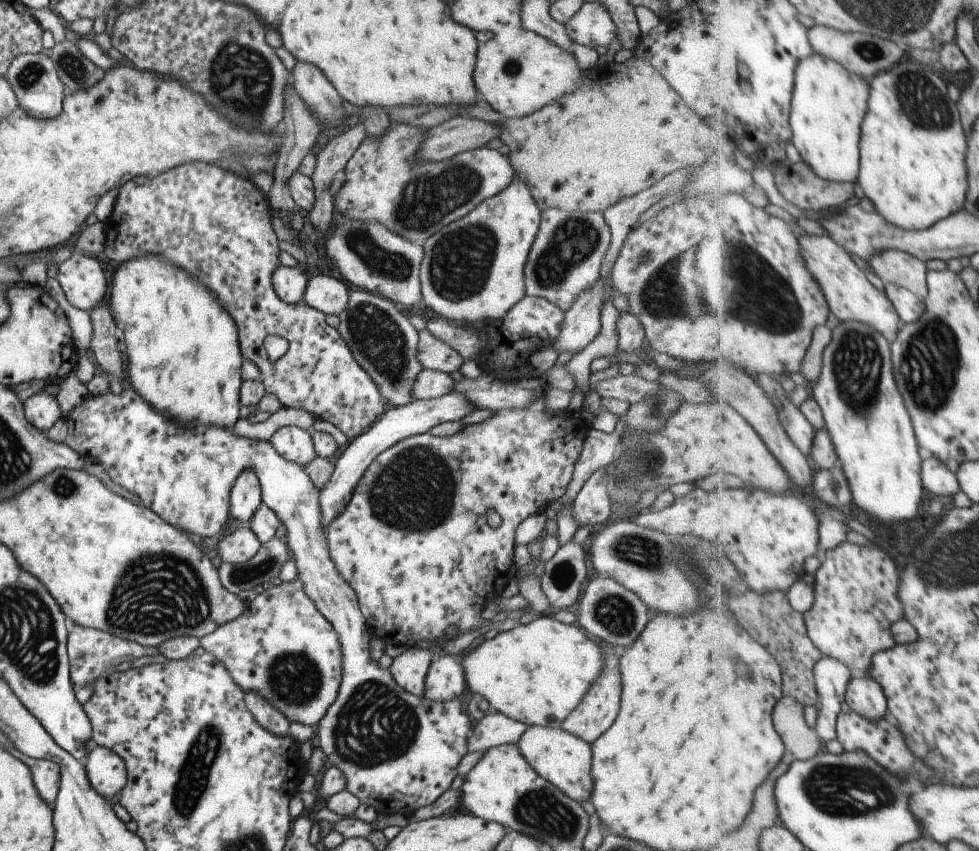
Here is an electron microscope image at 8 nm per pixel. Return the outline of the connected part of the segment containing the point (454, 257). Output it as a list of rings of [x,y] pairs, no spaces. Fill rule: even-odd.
[[[512,173],[509,186],[497,196],[484,200],[471,212],[443,226],[423,242],[423,258],[419,264],[421,302],[445,321],[460,324],[501,320],[513,304],[526,294],[523,267],[540,222],[540,212],[521,176]]]

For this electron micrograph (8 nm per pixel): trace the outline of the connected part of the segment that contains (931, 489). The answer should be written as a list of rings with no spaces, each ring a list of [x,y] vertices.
[[[937,456],[929,457],[922,465],[923,488],[932,497],[954,496],[961,491],[958,474],[951,472]]]

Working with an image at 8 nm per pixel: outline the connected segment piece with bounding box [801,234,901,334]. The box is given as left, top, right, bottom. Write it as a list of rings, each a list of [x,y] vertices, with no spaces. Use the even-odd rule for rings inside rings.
[[[807,235],[801,238],[801,250],[807,262],[809,272],[819,282],[830,311],[841,322],[857,320],[863,324],[869,324],[881,334],[897,332],[901,317],[895,305],[889,300],[886,291],[881,292],[875,288],[869,280],[865,279],[865,272],[853,262],[851,256],[843,246],[839,246],[836,240],[829,235]]]

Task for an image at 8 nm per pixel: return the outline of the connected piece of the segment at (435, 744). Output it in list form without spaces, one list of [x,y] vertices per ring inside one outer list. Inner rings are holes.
[[[130,388],[121,389],[119,394],[113,394],[109,391],[107,394],[99,394],[99,396],[86,396],[85,400],[75,406],[69,414],[65,417],[67,420],[68,430],[66,437],[62,442],[71,448],[73,452],[76,452],[81,458],[90,460],[92,463],[99,464],[103,470],[107,473],[107,476],[117,485],[121,486],[131,494],[135,494],[139,500],[143,503],[143,506],[152,510],[163,522],[170,524],[172,527],[179,528],[179,530],[185,530],[189,534],[195,534],[195,536],[200,536],[206,540],[215,540],[220,537],[224,532],[228,512],[228,496],[231,490],[231,486],[235,482],[235,478],[243,472],[243,470],[251,470],[255,476],[260,486],[260,499],[267,508],[271,509],[271,512],[277,516],[279,524],[285,527],[285,534],[283,536],[284,543],[287,545],[289,555],[295,563],[295,568],[297,570],[297,578],[303,586],[303,592],[307,593],[307,598],[313,601],[313,604],[318,608],[319,612],[323,615],[323,618],[331,624],[335,634],[337,634],[337,640],[339,640],[339,646],[341,646],[341,682],[339,683],[339,688],[335,697],[335,700],[331,703],[331,706],[327,708],[327,712],[323,714],[323,718],[317,722],[317,744],[319,748],[323,750],[325,758],[331,762],[332,766],[335,766],[343,776],[345,776],[345,790],[350,792],[359,800],[361,804],[367,804],[367,806],[372,806],[375,811],[381,813],[392,814],[402,814],[406,818],[411,816],[415,810],[421,808],[422,813],[425,812],[425,806],[433,804],[437,798],[448,790],[449,784],[456,776],[455,768],[459,764],[459,760],[463,758],[463,755],[467,750],[467,734],[471,732],[472,725],[474,721],[470,719],[467,712],[463,712],[463,706],[461,706],[461,699],[451,700],[451,702],[431,702],[423,697],[411,696],[408,692],[405,692],[400,686],[395,684],[391,674],[389,674],[389,669],[379,668],[379,664],[370,657],[370,647],[368,640],[370,636],[367,634],[366,626],[362,617],[361,612],[359,612],[359,606],[357,604],[357,598],[353,594],[353,590],[349,588],[349,584],[339,576],[339,572],[335,570],[331,558],[329,558],[329,548],[327,547],[327,538],[325,537],[325,531],[321,528],[321,510],[319,510],[319,494],[318,490],[313,486],[311,480],[307,476],[306,472],[303,470],[302,466],[295,464],[294,462],[285,460],[282,456],[279,456],[278,452],[273,450],[271,443],[268,440],[260,439],[249,439],[241,438],[241,436],[235,436],[231,429],[227,428],[215,428],[215,426],[199,426],[193,430],[193,428],[183,428],[183,426],[177,426],[173,420],[165,418],[163,414],[155,412],[147,402],[143,402],[133,390]]]

